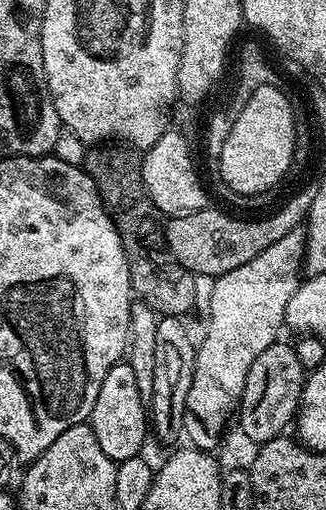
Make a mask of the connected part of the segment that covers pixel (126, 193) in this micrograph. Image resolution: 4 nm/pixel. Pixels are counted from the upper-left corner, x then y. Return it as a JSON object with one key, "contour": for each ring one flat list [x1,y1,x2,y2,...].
{"contour":[[92,147,84,156,82,168,90,175,90,179,94,179,94,187,98,187,104,210,110,215,122,239,124,254,128,257,133,294,160,317,184,319,196,305,198,278,175,263,155,265,148,258,148,248,162,237,162,214,146,191,141,164,141,158,131,148]]}

